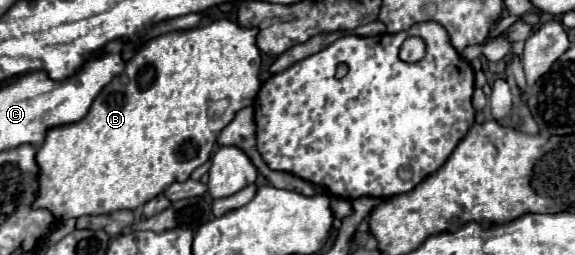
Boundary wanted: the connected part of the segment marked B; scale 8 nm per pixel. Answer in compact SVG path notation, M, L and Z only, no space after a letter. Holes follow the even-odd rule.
M218 20L202 28L152 38L132 60L128 60L124 72L102 88L82 120L46 130L44 144L36 152L40 172L32 208L50 210L60 222L80 216L112 214L118 210L138 210L148 200L162 194L170 184L188 180L212 154L222 128L232 122L240 108L252 106L260 92L262 82L258 74L262 60L254 38L254 28L240 28L230 20ZM222 98L230 98L228 110L222 118L208 120L208 102Z

